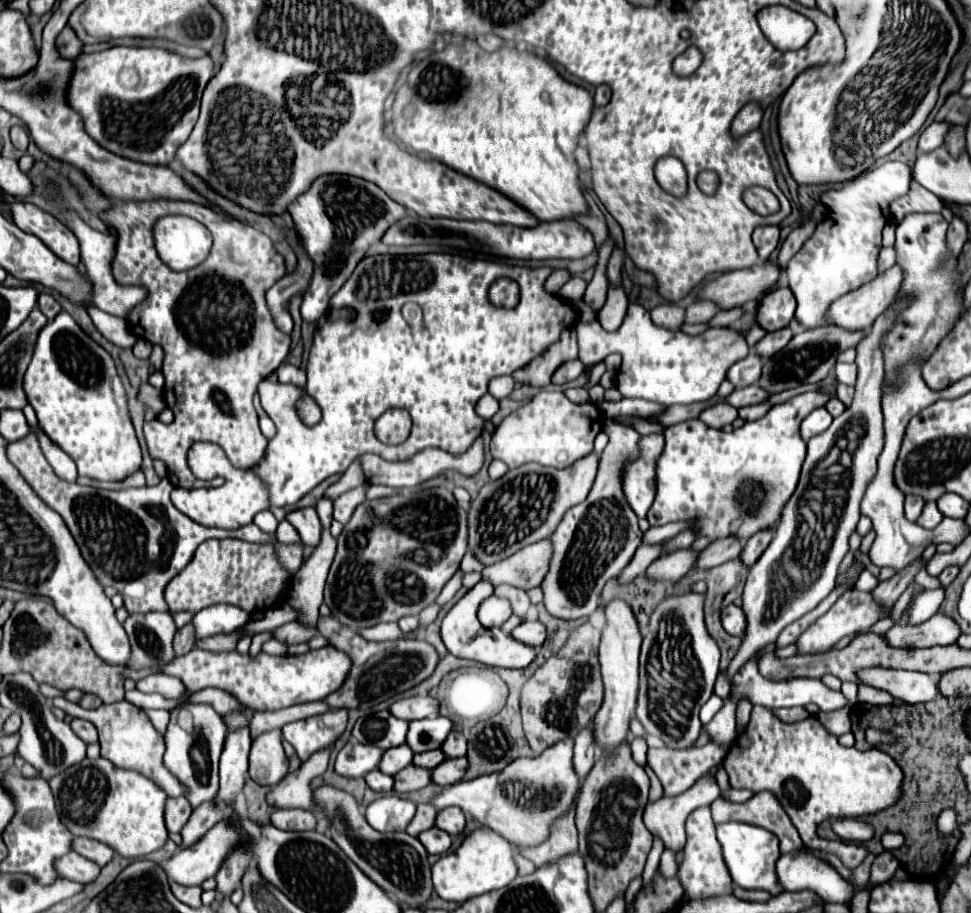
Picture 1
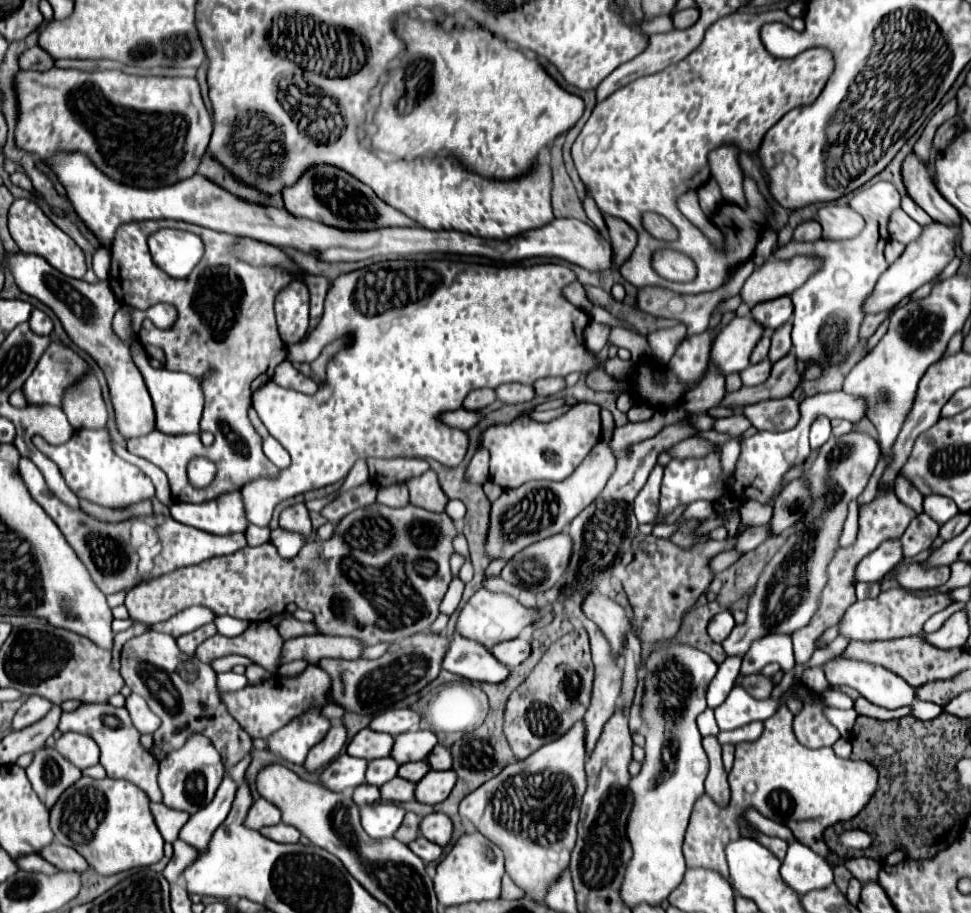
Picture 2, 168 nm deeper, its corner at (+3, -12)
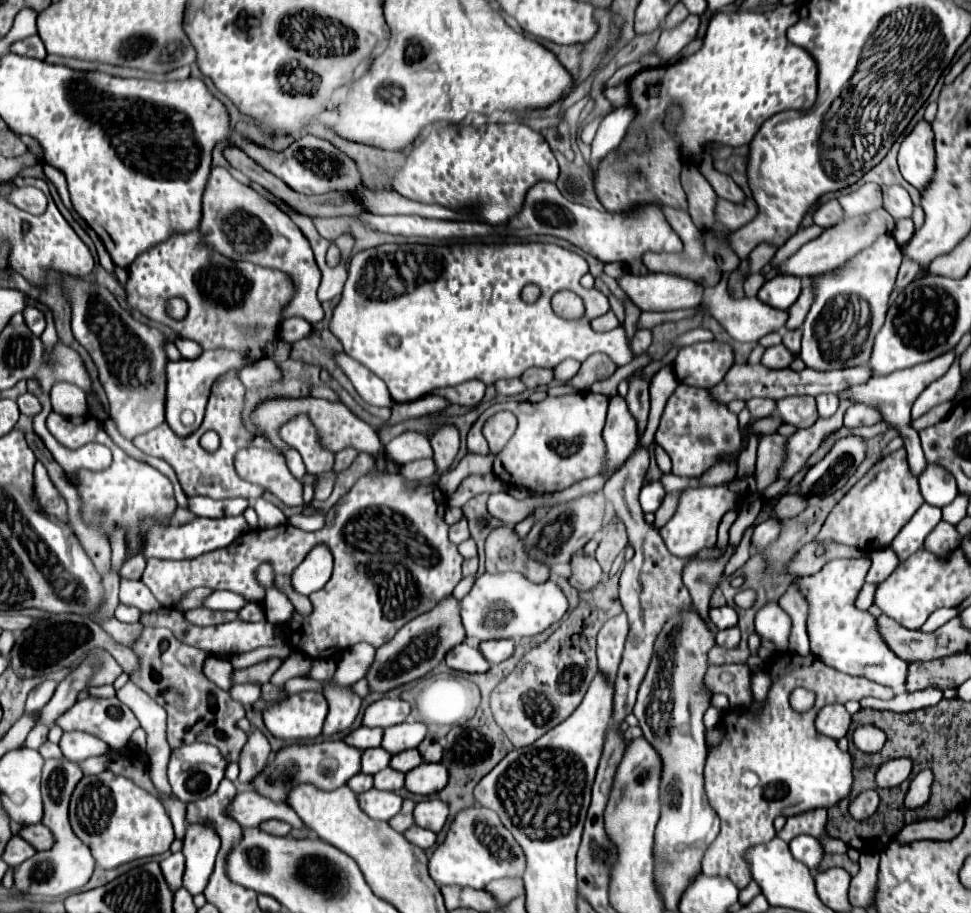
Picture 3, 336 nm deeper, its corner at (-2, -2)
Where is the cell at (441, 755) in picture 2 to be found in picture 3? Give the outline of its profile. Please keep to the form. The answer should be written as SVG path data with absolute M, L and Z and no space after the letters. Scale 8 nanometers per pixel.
M422 740L418 744L418 752L422 754L424 762L438 762L442 758L442 746L432 740Z

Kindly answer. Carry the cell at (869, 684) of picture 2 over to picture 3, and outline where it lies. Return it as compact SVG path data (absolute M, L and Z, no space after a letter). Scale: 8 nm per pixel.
M870 558L832 560L818 574L794 580L810 606L806 622L810 634L810 650L830 668L850 676L864 676L878 684L890 686L896 692L902 692L908 664L886 648L886 642L882 642L882 636L878 636L876 618L868 610L860 610L854 604L860 588L864 586L868 570Z

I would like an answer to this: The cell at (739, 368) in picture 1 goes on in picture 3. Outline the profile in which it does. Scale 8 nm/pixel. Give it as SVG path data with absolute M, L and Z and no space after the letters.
M778 344L764 352L762 364L768 368L788 368L794 360L796 360L796 354L790 354L790 350L784 344Z

